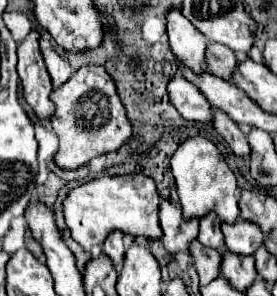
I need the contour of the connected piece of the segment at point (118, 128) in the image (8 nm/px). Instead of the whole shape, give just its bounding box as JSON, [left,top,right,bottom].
[49,66,131,170]

